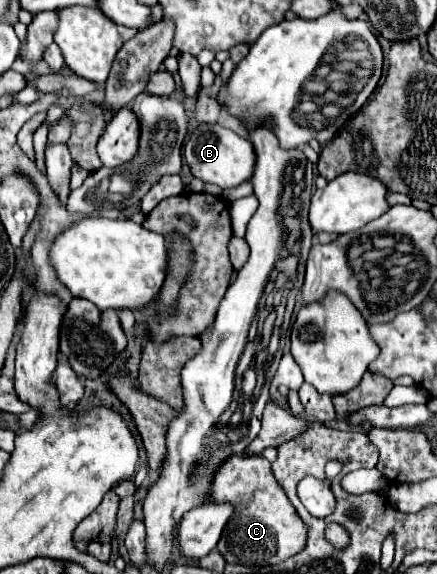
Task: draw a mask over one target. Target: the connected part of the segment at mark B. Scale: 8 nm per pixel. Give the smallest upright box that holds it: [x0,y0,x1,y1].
[183,123,255,189]

